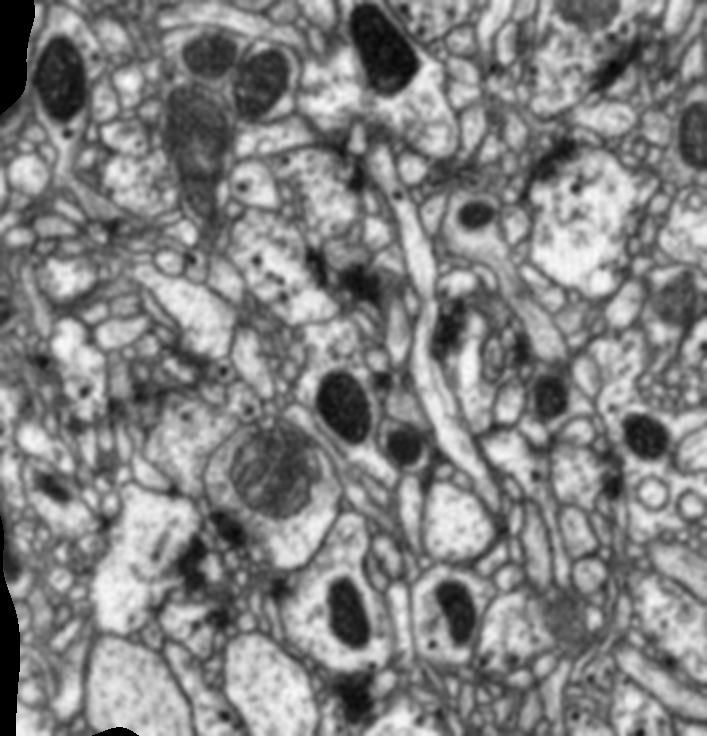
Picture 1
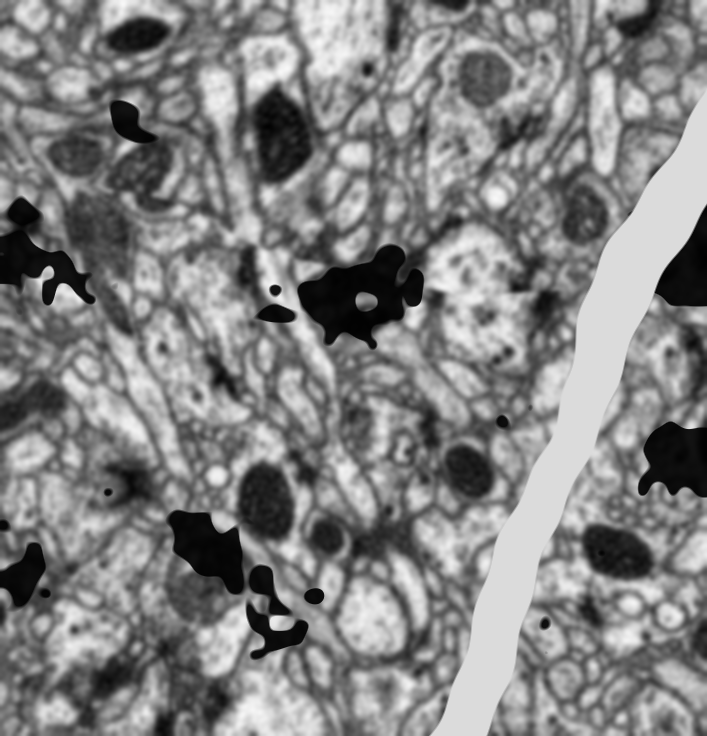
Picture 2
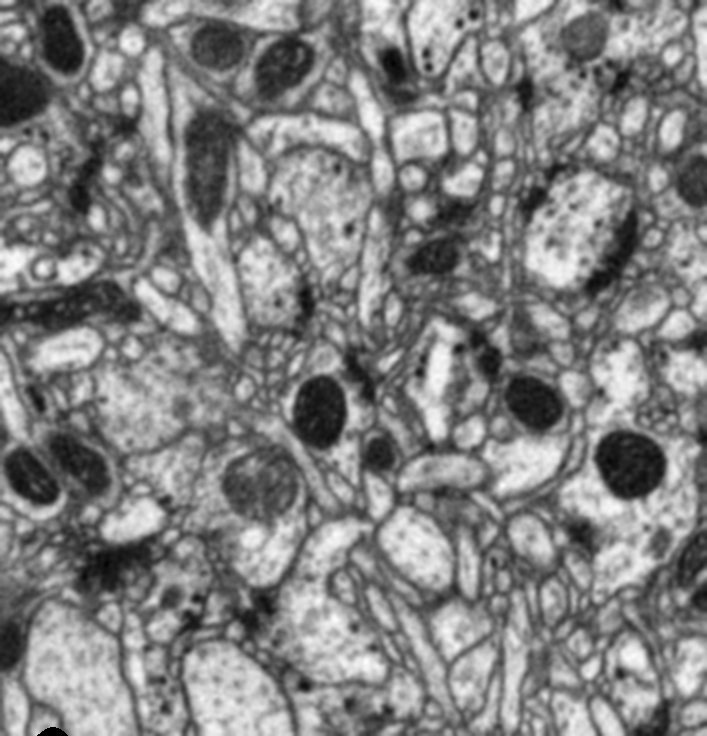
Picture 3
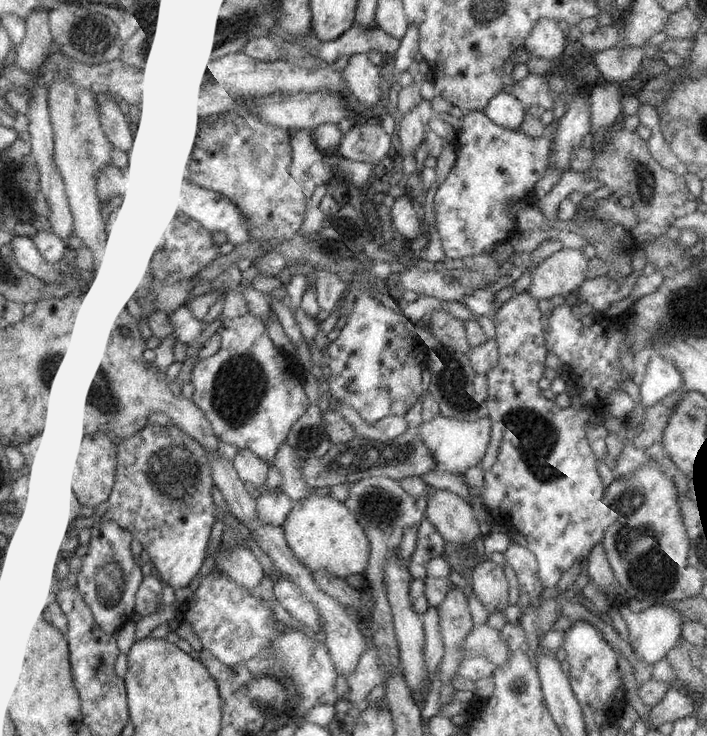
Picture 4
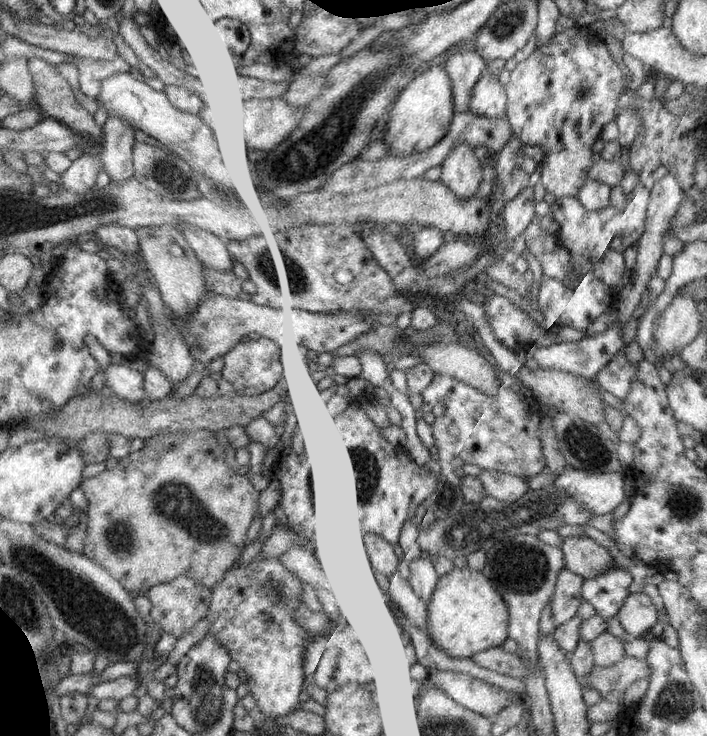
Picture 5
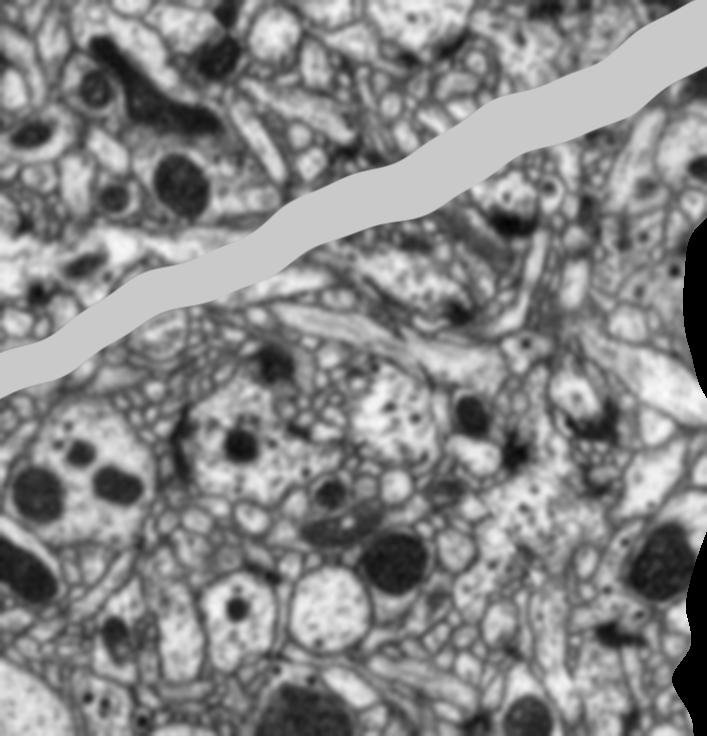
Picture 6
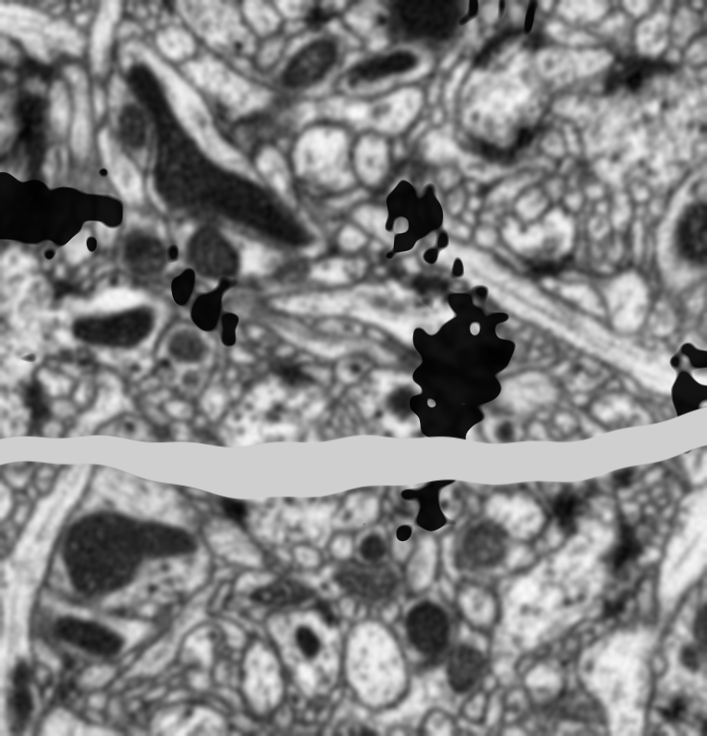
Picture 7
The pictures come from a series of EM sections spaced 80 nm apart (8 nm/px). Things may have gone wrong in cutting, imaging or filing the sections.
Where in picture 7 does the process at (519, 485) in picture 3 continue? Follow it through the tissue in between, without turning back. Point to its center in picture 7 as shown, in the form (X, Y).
(516, 512)

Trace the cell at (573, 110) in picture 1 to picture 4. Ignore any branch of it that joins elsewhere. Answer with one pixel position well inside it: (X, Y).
(505, 110)

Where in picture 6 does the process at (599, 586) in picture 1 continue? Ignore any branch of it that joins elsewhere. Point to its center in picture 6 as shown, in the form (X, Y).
(497, 627)

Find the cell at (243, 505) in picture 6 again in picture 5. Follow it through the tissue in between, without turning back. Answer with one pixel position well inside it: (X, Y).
(382, 556)

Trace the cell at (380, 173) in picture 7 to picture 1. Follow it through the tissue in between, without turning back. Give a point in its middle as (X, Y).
(473, 121)

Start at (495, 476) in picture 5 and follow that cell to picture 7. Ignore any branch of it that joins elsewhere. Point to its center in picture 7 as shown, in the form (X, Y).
(424, 564)

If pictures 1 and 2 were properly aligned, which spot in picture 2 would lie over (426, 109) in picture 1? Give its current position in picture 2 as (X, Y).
(306, 203)

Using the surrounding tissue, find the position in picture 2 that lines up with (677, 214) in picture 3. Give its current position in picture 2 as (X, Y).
(566, 255)

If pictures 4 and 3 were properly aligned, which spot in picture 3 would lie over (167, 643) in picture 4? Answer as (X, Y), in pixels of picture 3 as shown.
(234, 649)

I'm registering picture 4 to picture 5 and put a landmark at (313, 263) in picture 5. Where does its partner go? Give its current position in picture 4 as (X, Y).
(249, 142)

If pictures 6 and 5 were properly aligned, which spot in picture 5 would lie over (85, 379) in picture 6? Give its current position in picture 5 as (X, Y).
(175, 412)

